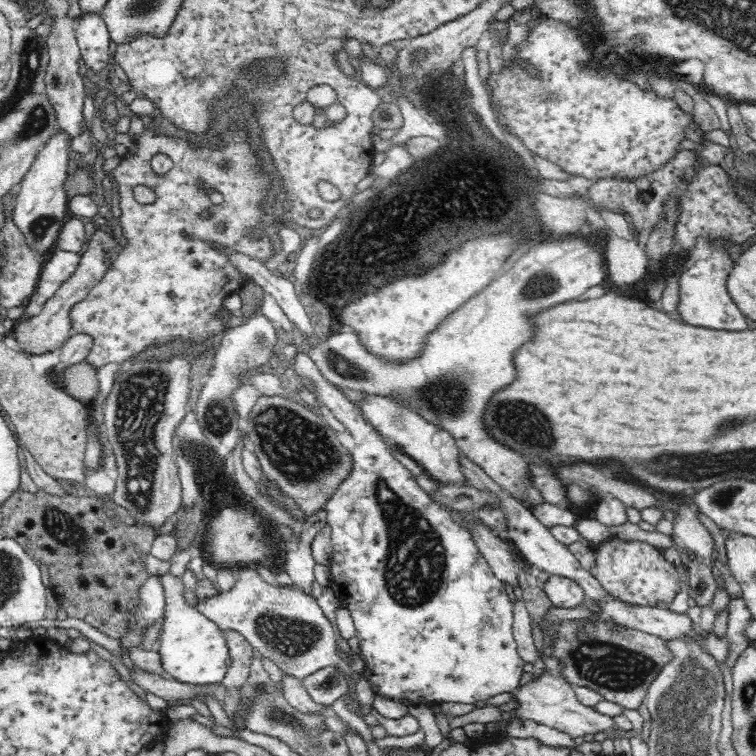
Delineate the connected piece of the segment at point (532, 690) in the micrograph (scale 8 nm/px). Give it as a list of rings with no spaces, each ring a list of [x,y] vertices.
[[[548,671],[540,678],[514,692],[514,698],[519,701],[520,707],[517,708],[519,718],[529,718],[535,720],[538,724],[546,724],[550,727],[562,730],[572,738],[582,737],[584,734],[596,734],[608,728],[614,728],[608,715],[598,713],[594,707],[582,705],[575,696],[573,689],[566,680],[558,673]]]

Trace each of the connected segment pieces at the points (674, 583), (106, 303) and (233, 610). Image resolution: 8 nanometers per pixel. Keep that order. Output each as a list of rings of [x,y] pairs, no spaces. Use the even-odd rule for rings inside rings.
[[[617,537],[600,545],[598,566],[590,572],[612,595],[632,603],[667,607],[680,590],[676,568],[664,560],[660,550],[642,541],[624,541]]]
[[[236,124],[236,128],[232,130],[232,132],[226,132],[226,134],[222,134],[223,140],[219,141],[218,145],[221,148],[217,150],[208,148],[206,146],[190,146],[183,140],[174,140],[174,138],[169,137],[156,137],[152,131],[146,130],[144,134],[138,139],[138,143],[136,143],[138,147],[138,151],[134,156],[130,157],[127,155],[125,151],[122,150],[122,162],[119,164],[117,168],[114,168],[113,175],[118,182],[118,190],[120,192],[120,208],[121,215],[119,216],[120,222],[122,224],[122,230],[124,231],[124,235],[127,239],[127,244],[124,246],[124,252],[120,252],[120,256],[116,256],[116,262],[114,262],[114,268],[102,278],[102,282],[98,284],[93,290],[92,293],[88,294],[86,300],[84,302],[78,304],[78,306],[74,306],[72,308],[72,319],[74,319],[74,332],[84,331],[86,333],[90,333],[92,337],[94,337],[94,348],[90,350],[90,354],[88,354],[85,359],[88,363],[93,364],[95,367],[100,368],[104,365],[110,363],[122,363],[126,362],[126,360],[131,360],[132,356],[138,354],[142,350],[148,348],[148,346],[152,344],[162,344],[162,342],[166,342],[166,340],[182,340],[182,342],[186,342],[186,340],[192,340],[193,343],[197,344],[202,340],[206,340],[206,338],[210,338],[212,334],[214,335],[220,330],[224,324],[226,324],[226,309],[224,307],[223,300],[228,297],[230,294],[234,292],[234,290],[238,290],[240,286],[242,286],[242,282],[244,282],[244,276],[240,274],[238,271],[234,270],[231,267],[231,264],[223,257],[220,256],[217,252],[214,252],[211,248],[208,248],[203,243],[204,239],[214,240],[216,242],[220,242],[222,244],[230,245],[230,247],[248,255],[252,255],[254,257],[258,257],[260,259],[270,258],[272,256],[272,242],[268,239],[267,236],[261,237],[258,240],[254,240],[254,235],[249,235],[254,226],[257,223],[260,223],[262,219],[261,212],[261,202],[262,195],[265,195],[265,187],[269,187],[268,177],[265,176],[264,172],[257,172],[257,162],[254,161],[253,151],[249,148],[247,142],[249,140],[249,136],[246,135],[246,126],[242,124]],[[156,154],[166,154],[170,160],[172,160],[172,166],[170,166],[170,170],[168,170],[165,174],[158,175],[152,171],[151,160],[153,156]],[[137,184],[145,184],[150,186],[157,194],[157,200],[152,205],[141,205],[134,199],[132,195],[132,188]],[[212,194],[221,194],[225,198],[225,203],[220,207],[216,207],[216,216],[210,220],[210,222],[201,222],[197,217],[197,212],[200,209],[203,209],[206,206],[214,206],[212,205],[210,196]],[[181,232],[190,232],[198,235],[198,240],[194,240],[194,242],[190,242],[185,238],[180,236]]]
[[[238,571],[236,582],[232,592],[205,598],[198,608],[200,614],[214,622],[222,633],[240,633],[261,657],[270,659],[286,674],[297,679],[332,663],[342,665],[344,671],[350,670],[348,664],[334,653],[336,634],[316,600],[304,596],[295,585],[274,588],[257,572]]]

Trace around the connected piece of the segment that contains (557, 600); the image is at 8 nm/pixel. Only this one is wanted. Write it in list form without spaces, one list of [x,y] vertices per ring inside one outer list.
[[[561,576],[550,577],[542,587],[548,602],[554,603],[558,609],[576,609],[588,602],[581,586]]]

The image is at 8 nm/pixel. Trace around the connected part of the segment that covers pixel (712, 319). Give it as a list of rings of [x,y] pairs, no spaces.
[[[714,248],[711,257],[706,260],[696,261],[694,266],[679,275],[677,301],[674,304],[674,314],[676,320],[682,324],[695,327],[704,327],[716,331],[743,331],[748,329],[746,325],[746,315],[742,313],[734,297],[730,295],[729,282],[733,276],[734,260],[728,257],[726,248]]]

